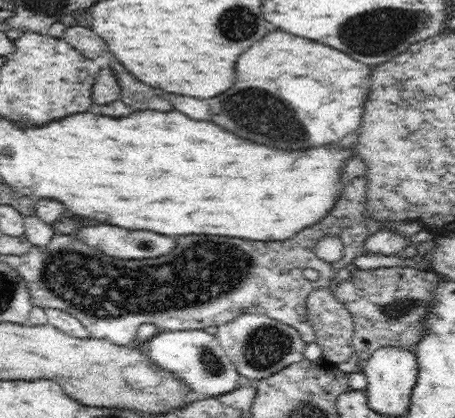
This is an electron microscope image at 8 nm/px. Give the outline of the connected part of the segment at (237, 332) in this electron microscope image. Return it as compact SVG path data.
M244 312L232 322L218 326L215 335L237 368L238 375L250 379L251 382L268 378L286 366L304 360L304 348L307 345L293 326L270 318L266 314Z

